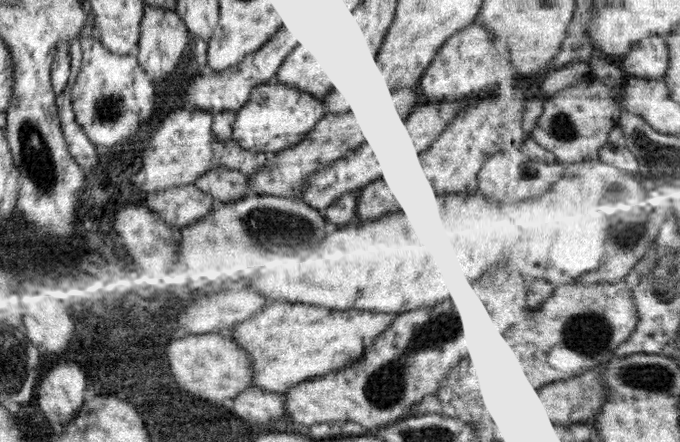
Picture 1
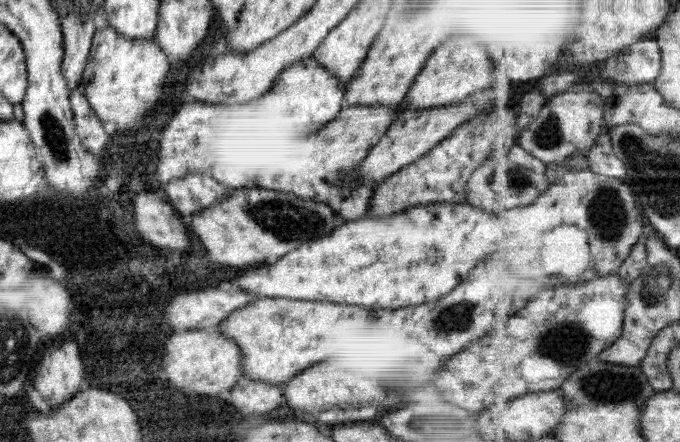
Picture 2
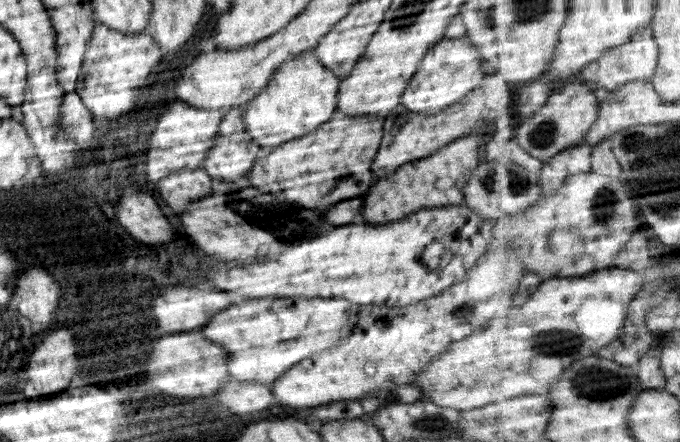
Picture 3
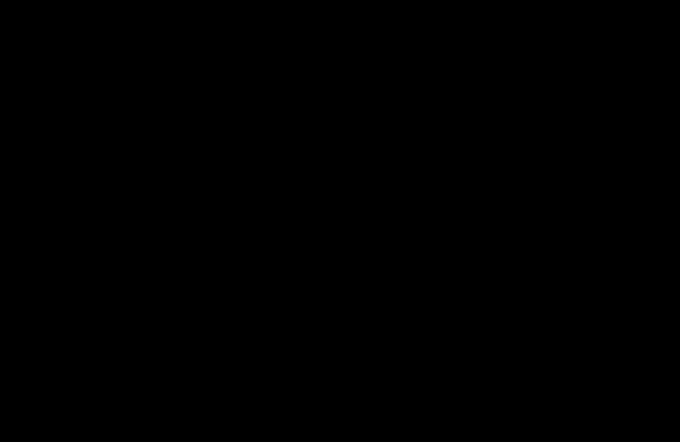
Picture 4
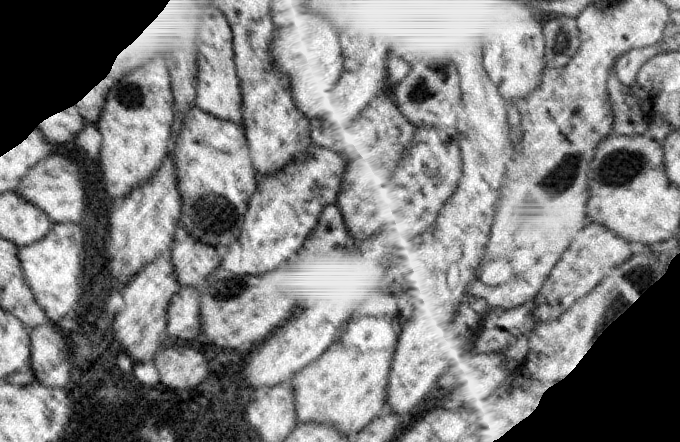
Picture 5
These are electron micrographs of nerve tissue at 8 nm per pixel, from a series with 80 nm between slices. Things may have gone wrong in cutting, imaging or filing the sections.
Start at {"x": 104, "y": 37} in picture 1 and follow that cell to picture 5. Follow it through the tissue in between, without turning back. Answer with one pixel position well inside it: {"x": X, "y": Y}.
{"x": 16, "y": 220}

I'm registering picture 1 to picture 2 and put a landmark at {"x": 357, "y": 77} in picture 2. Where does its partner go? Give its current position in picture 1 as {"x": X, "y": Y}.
{"x": 327, "y": 91}

